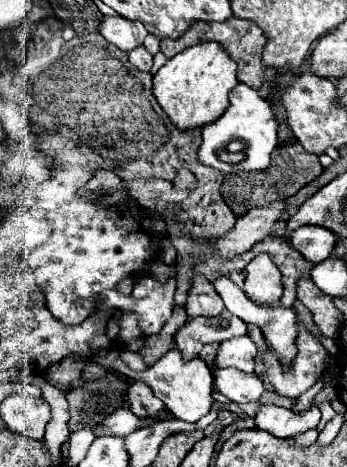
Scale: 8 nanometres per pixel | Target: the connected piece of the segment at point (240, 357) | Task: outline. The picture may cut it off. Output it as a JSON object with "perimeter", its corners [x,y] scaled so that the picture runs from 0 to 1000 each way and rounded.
{"perimeter":[[[686,719],[663,724],[634,737],[634,749],[622,758],[628,788],[686,788],[697,797],[732,797],[732,771],[738,771],[744,745],[726,732],[720,719]]]}

